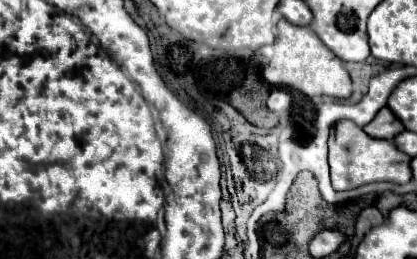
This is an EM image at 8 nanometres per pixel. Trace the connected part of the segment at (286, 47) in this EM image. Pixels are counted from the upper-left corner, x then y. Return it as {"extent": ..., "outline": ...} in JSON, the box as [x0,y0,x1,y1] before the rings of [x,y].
{"extent":[263,19,351,99],"outline":[[[285,19],[277,23],[275,53],[269,65],[263,69],[263,77],[273,87],[293,87],[307,97],[327,95],[335,99],[347,99],[351,95],[351,77],[343,63],[319,41],[311,27],[299,27]]]}

